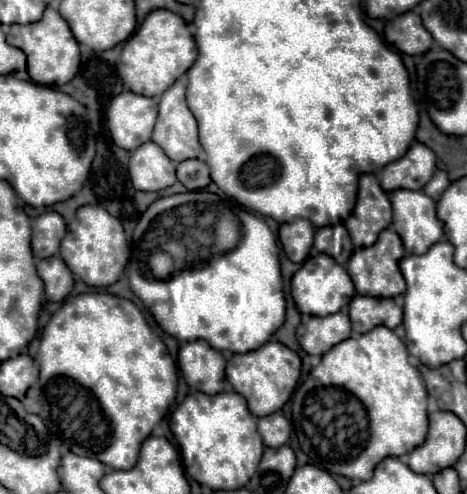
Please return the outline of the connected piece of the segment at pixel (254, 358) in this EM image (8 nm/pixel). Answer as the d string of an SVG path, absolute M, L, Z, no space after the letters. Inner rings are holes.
M267 342L265 346L253 352L235 354L227 364L227 380L231 382L235 392L245 396L253 416L269 416L271 412L281 410L283 404L289 400L293 388L297 386L299 376L301 376L299 354L281 342Z

